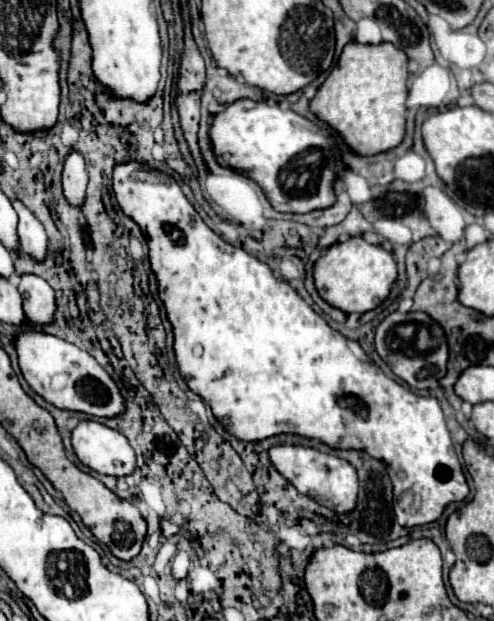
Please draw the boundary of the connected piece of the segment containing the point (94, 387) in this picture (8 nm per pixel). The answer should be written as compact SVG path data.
M24 331L16 335L16 351L24 379L50 405L66 411L80 411L90 417L118 417L126 411L124 397L114 379L98 365L98 361L80 347L44 335L40 331Z

